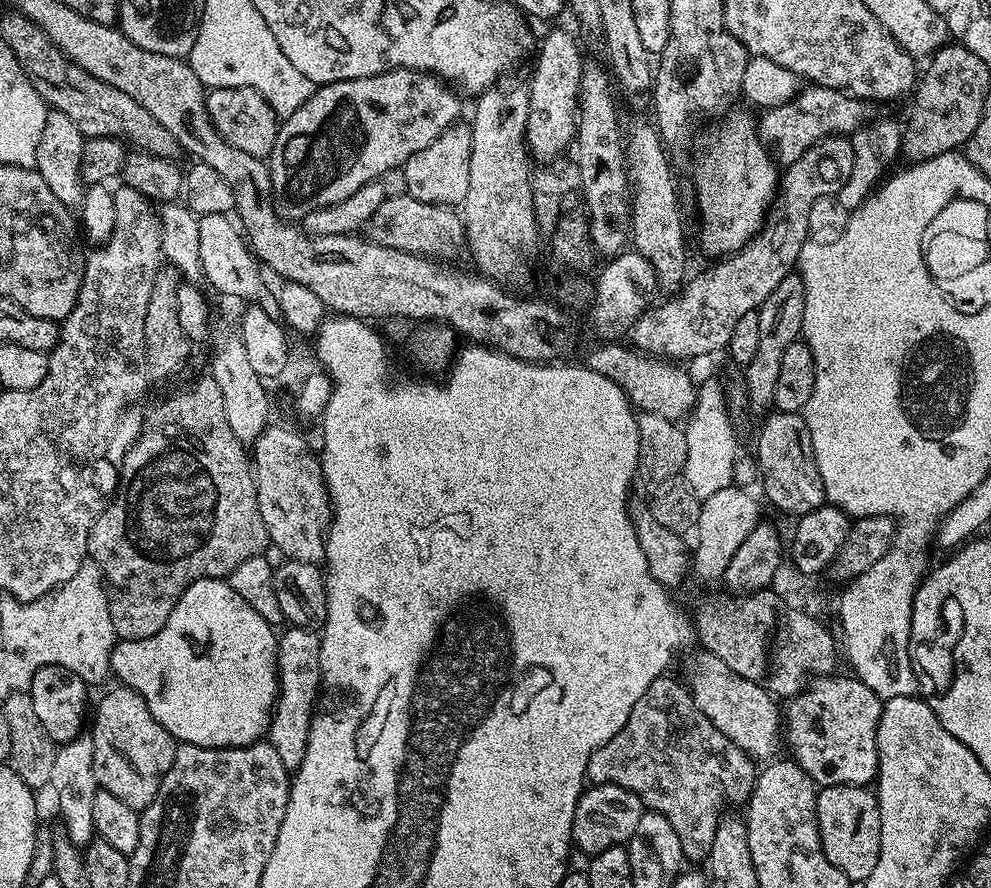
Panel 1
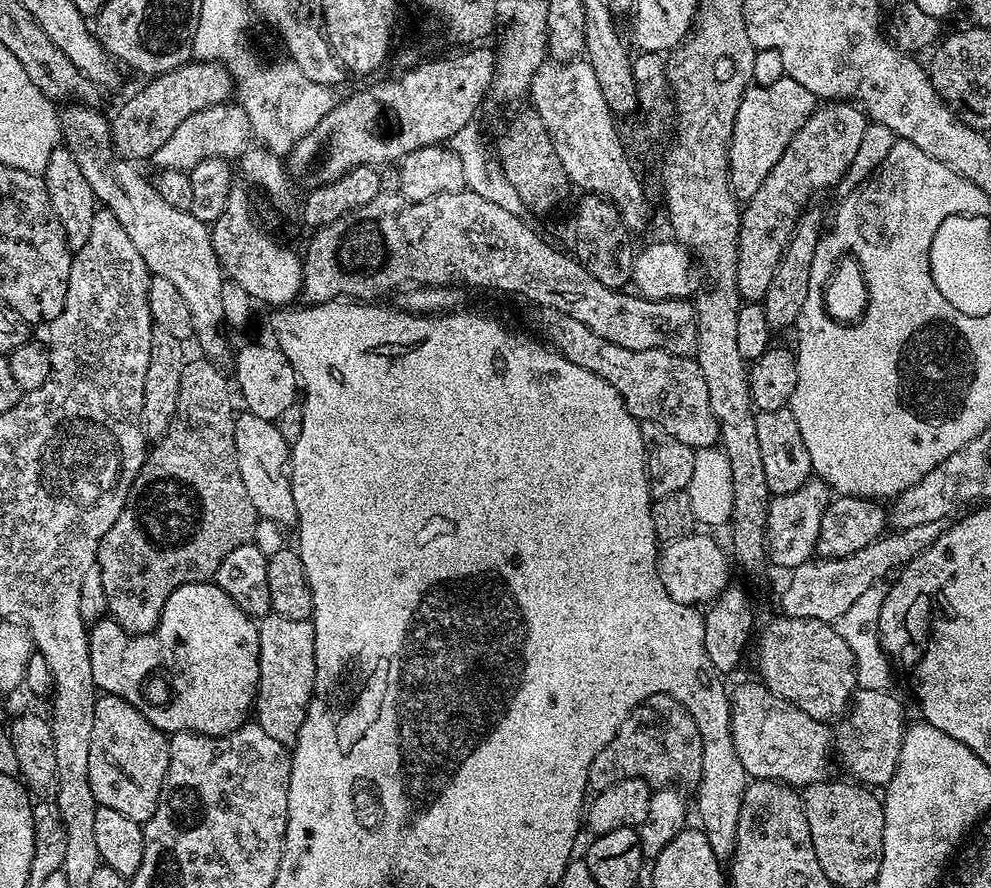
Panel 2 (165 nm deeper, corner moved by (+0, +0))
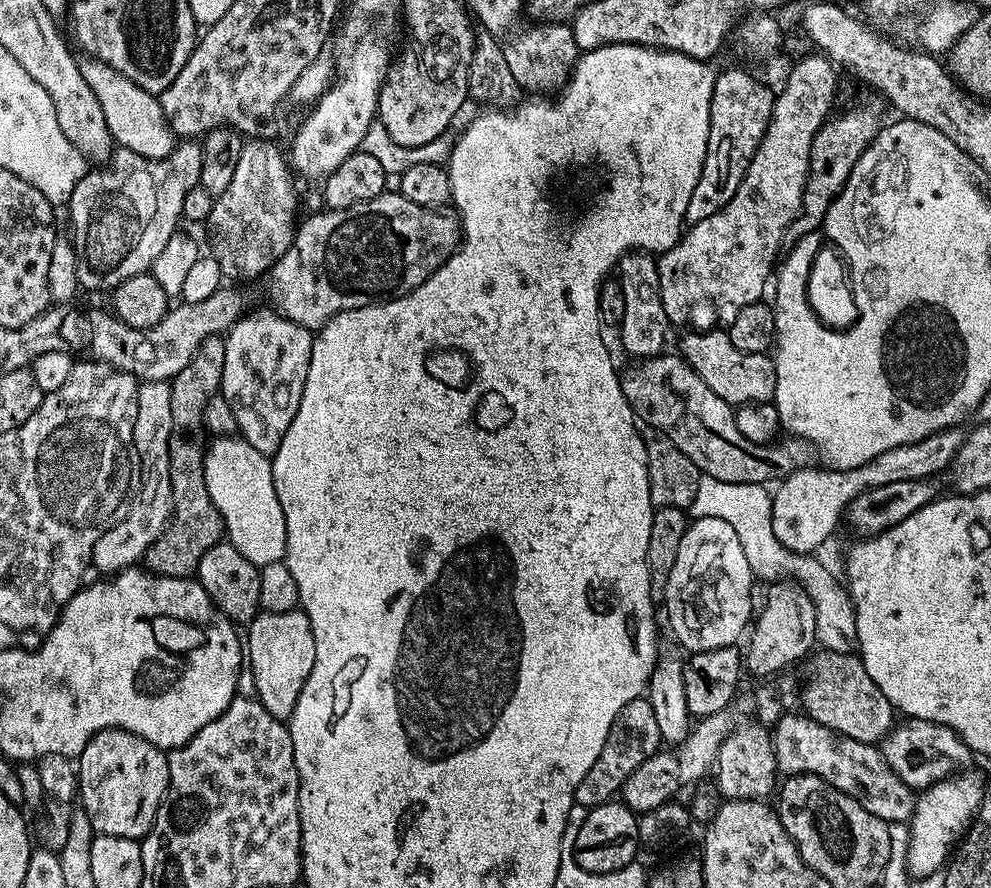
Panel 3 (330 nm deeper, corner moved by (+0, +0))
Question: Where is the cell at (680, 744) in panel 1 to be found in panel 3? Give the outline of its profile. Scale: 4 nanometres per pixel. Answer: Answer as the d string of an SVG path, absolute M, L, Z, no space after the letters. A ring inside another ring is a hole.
M647 698L634 702L626 702L622 710L618 710L618 718L614 718L614 726L610 726L610 734L606 734L606 746L602 746L602 754L594 761L594 766L586 773L586 778L578 782L576 803L586 809L604 804L613 799L623 789L626 778L646 762L656 752L661 751L662 741L658 730L658 721L654 718L654 706L650 706Z

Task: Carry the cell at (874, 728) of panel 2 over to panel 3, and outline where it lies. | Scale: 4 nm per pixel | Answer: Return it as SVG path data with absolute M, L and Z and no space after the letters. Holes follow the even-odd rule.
M908 718L903 722L905 724L897 723L884 737L879 750L886 758L890 770L894 770L894 774L898 774L898 778L902 778L908 788L926 789L931 784L937 784L965 771L971 765L968 763L974 760L972 749L966 746L966 742L954 730L929 720Z

